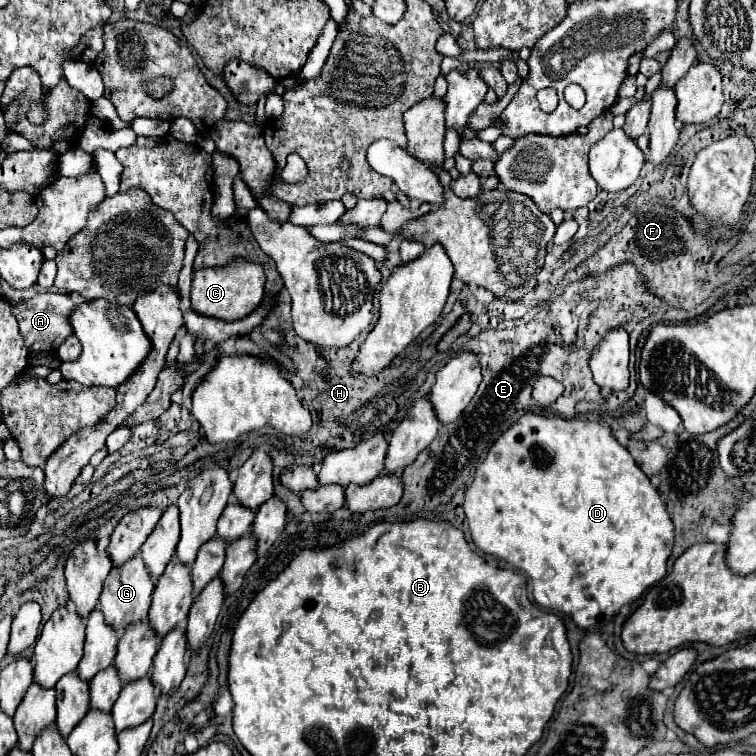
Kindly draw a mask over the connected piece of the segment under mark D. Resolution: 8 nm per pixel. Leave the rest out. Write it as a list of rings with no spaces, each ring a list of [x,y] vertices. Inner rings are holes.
[[[527,412],[525,416],[521,416],[521,420],[517,420],[517,424],[507,428],[493,442],[487,458],[477,466],[473,484],[465,490],[463,510],[465,510],[467,522],[469,522],[473,544],[483,554],[491,554],[491,556],[507,562],[511,568],[521,570],[533,584],[533,598],[535,598],[537,606],[549,608],[549,610],[559,610],[559,612],[571,616],[571,620],[583,630],[607,624],[615,616],[615,612],[619,612],[625,604],[635,602],[649,586],[653,586],[667,574],[665,562],[673,550],[671,516],[665,510],[665,504],[663,504],[661,496],[657,494],[657,488],[649,482],[647,474],[637,466],[637,462],[633,460],[629,450],[615,440],[613,432],[605,424],[599,424],[599,422],[585,422],[579,418],[565,420],[559,416],[539,416],[539,414]]]

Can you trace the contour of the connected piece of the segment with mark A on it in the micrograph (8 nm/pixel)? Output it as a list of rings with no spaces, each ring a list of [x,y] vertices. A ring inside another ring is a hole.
[[[65,292],[35,294],[31,300],[25,300],[25,302],[19,302],[17,306],[13,306],[13,316],[19,322],[19,332],[31,354],[57,352],[59,344],[65,342],[73,334],[71,324],[69,324],[69,314],[73,312],[73,308],[77,308],[77,304],[73,304],[69,294],[65,294]]]

